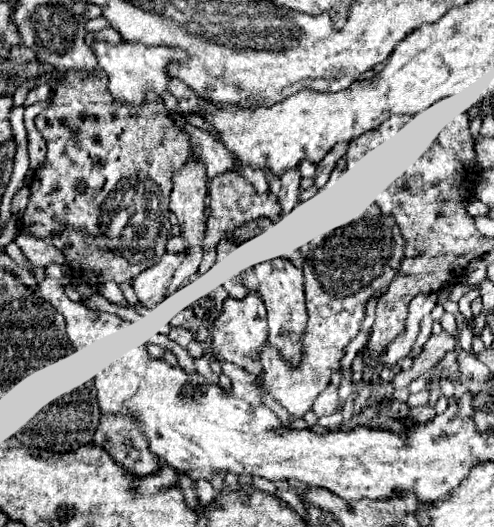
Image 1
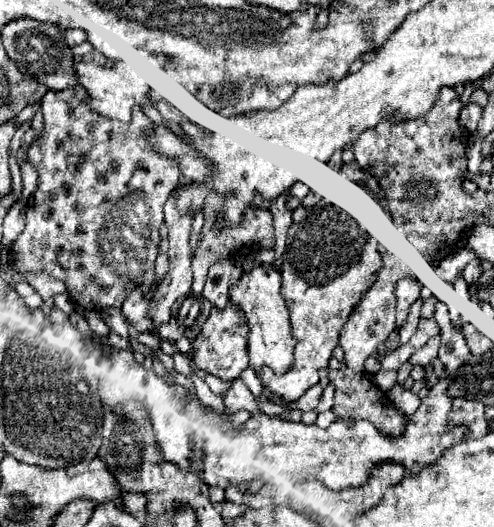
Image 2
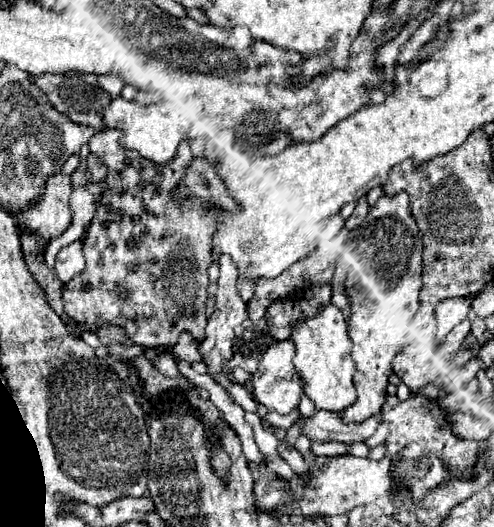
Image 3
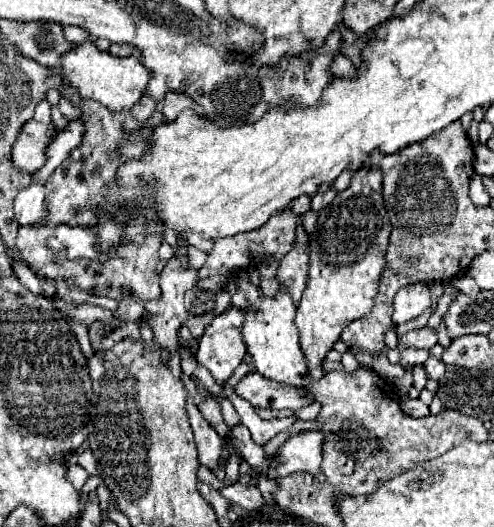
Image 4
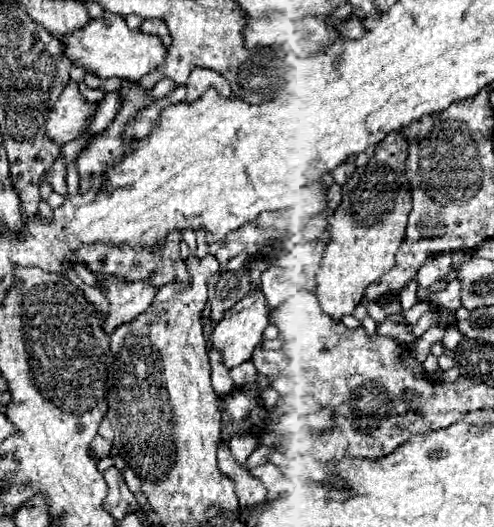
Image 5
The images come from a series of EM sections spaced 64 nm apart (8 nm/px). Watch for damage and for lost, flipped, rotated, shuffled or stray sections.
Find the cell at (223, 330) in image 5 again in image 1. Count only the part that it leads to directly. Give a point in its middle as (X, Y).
(237, 338)

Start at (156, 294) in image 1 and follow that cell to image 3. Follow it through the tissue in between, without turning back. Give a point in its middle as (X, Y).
(185, 350)

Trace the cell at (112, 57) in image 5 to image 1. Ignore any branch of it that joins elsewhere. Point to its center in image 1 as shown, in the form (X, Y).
(131, 69)

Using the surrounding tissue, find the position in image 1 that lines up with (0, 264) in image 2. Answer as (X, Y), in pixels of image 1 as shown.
(2, 235)

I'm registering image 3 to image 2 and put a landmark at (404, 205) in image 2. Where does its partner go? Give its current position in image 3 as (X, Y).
(436, 237)

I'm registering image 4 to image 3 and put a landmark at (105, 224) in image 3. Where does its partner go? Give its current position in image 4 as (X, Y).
(67, 171)

